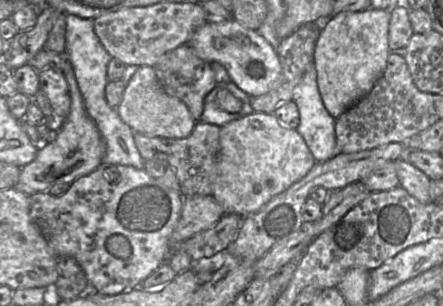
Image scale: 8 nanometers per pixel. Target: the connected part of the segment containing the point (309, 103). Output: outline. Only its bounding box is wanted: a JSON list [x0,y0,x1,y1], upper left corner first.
[292,64,338,162]

